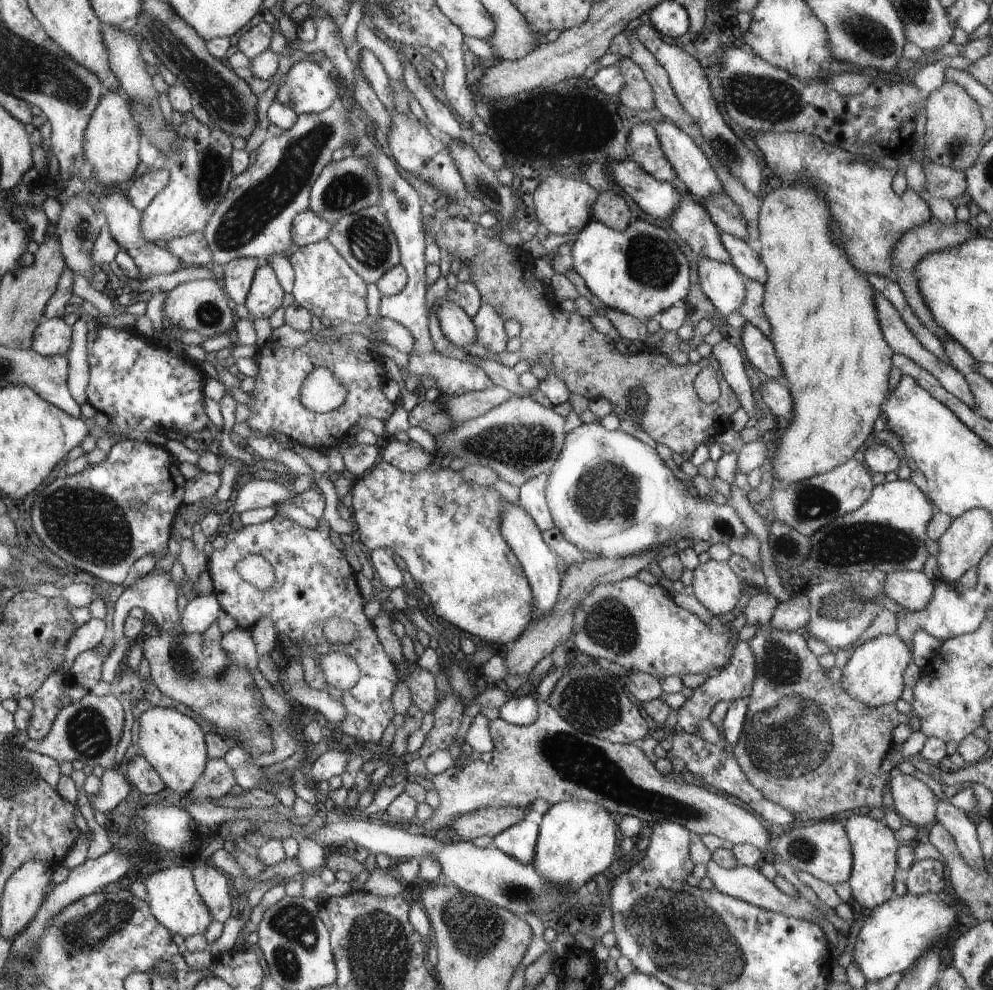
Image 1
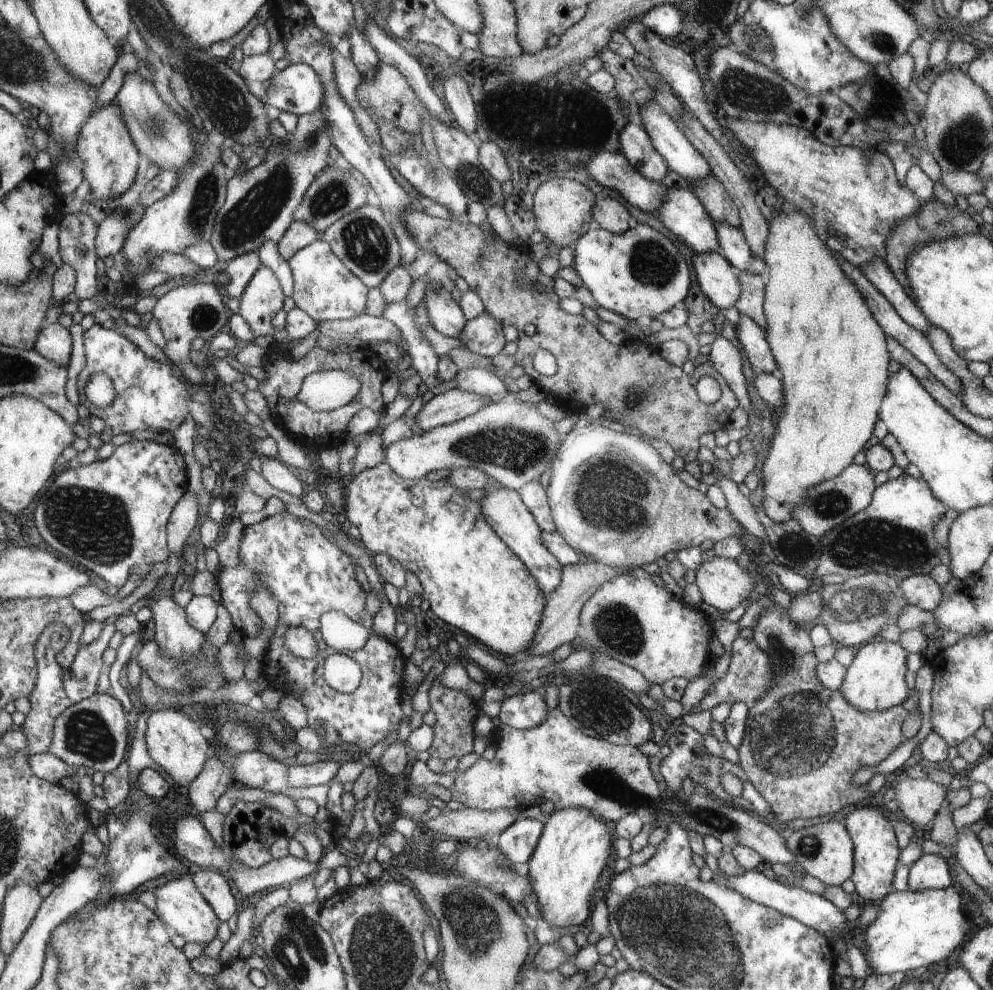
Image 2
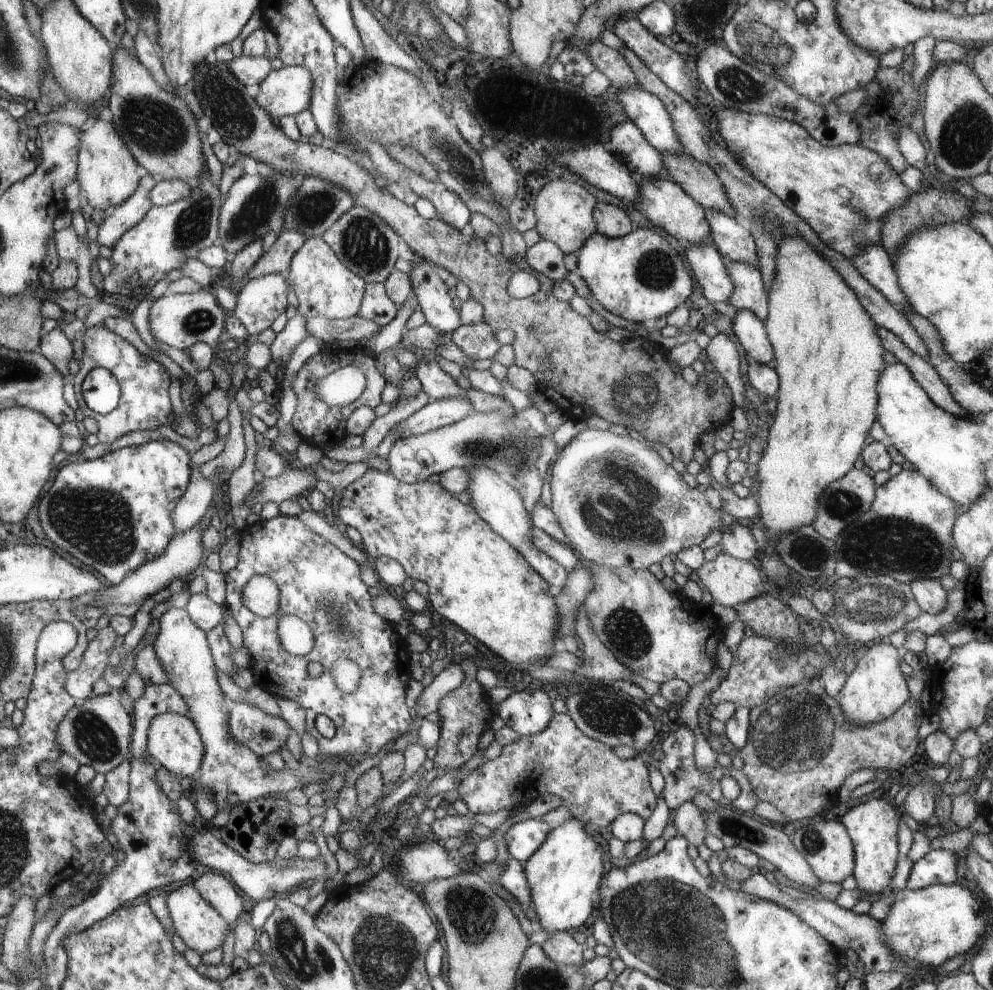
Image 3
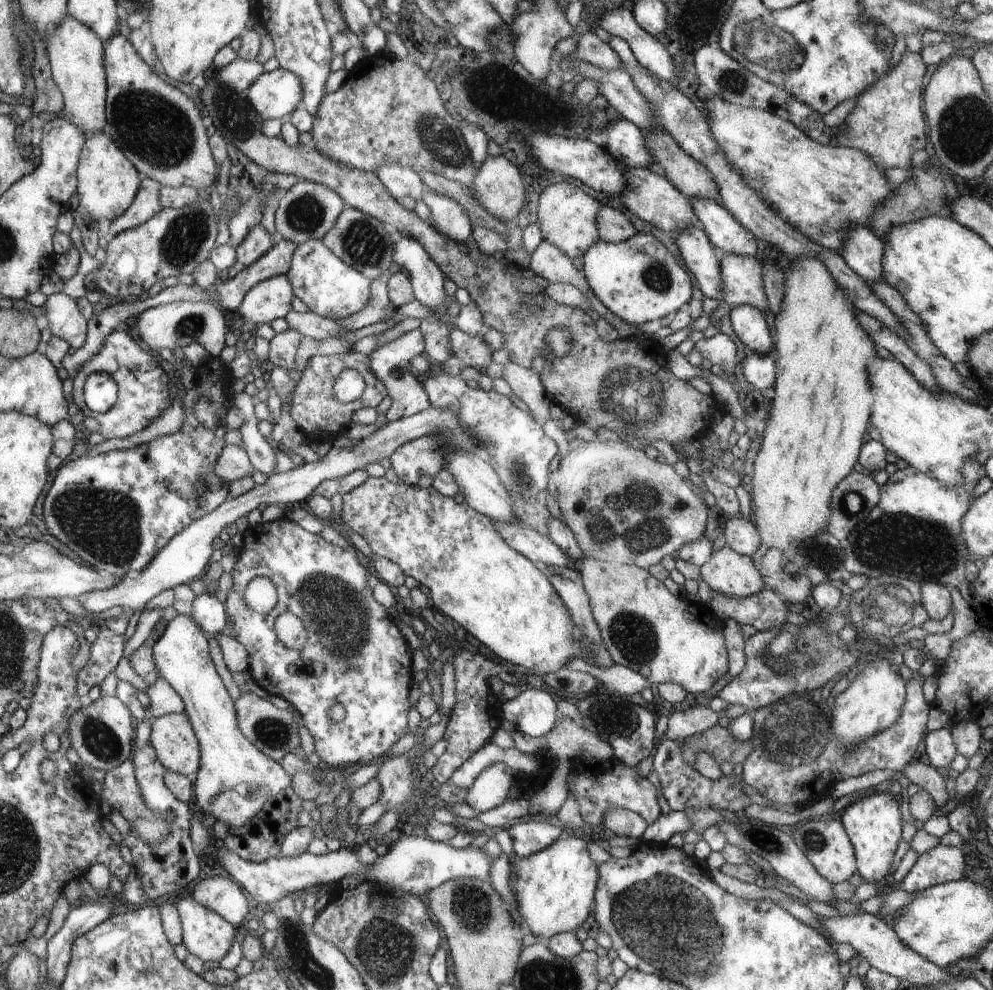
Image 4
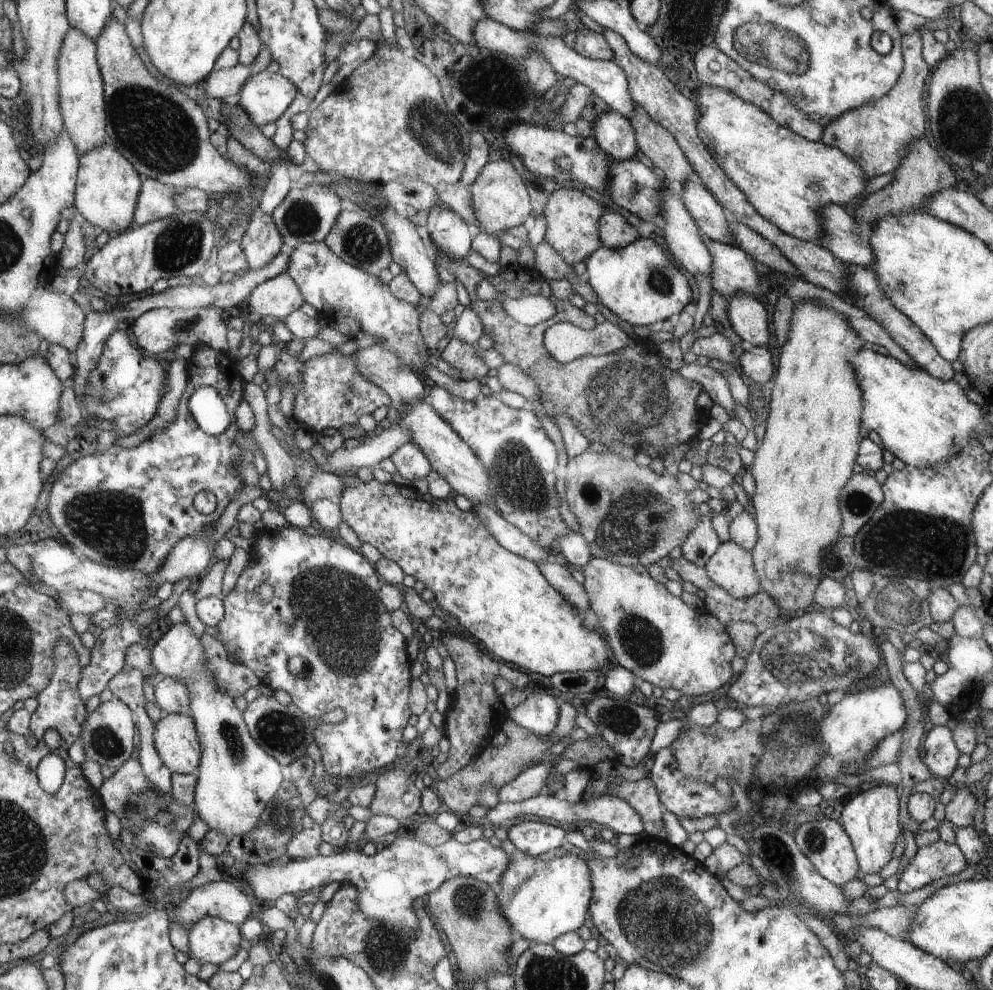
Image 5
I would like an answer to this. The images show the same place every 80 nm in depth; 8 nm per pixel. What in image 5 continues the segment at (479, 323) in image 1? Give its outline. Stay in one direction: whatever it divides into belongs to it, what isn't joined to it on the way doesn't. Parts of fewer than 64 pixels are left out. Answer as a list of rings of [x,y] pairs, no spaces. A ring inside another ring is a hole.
[[[449,338],[443,344],[442,350],[437,354],[444,362],[448,362],[458,375],[458,380],[480,380],[489,374],[489,368],[481,358],[478,358],[476,352],[480,351],[477,346],[472,346],[457,340]]]

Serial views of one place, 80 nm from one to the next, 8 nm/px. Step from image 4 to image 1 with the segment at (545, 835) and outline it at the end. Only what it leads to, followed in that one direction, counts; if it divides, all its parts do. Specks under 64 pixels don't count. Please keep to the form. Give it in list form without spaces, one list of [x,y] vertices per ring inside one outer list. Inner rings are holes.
[[[522,819],[497,834],[492,840],[492,846],[521,863],[530,865],[535,860],[538,840],[539,826]]]

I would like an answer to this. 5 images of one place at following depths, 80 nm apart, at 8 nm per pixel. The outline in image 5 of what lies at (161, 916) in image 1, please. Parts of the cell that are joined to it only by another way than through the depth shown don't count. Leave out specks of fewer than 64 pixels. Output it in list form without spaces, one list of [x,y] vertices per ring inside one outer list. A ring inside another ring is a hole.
[[[202,917],[194,926],[188,926],[189,944],[192,957],[200,962],[220,966],[230,960],[242,942],[238,925],[228,924],[224,919]]]

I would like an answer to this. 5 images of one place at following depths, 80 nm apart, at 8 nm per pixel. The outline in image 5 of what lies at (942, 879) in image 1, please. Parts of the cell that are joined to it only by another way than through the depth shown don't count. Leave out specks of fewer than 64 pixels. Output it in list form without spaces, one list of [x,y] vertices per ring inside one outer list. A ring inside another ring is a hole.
[[[938,839],[931,845],[917,849],[899,876],[897,889],[901,894],[912,892],[930,884],[932,880],[957,874],[967,866],[967,860],[956,843]]]

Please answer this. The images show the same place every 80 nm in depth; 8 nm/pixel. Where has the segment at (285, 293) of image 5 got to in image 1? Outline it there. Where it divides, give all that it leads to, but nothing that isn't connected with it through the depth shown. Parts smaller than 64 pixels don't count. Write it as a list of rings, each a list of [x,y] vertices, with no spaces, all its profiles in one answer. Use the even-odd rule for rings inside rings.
[[[263,262],[255,272],[247,299],[243,304],[248,308],[254,322],[259,318],[264,321],[276,312],[277,308],[283,306],[284,293],[272,267]]]

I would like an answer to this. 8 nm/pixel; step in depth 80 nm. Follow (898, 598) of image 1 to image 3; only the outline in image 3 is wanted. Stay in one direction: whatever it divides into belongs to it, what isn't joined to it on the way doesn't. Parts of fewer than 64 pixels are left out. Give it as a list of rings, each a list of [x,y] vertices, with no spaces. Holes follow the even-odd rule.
[[[918,579],[909,584],[913,590],[916,602],[925,613],[937,615],[947,607],[949,594],[944,590],[939,580]]]

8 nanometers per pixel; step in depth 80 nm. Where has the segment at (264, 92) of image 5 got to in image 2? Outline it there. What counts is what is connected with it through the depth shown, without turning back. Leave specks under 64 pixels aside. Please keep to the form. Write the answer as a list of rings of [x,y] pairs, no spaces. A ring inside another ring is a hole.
[[[304,63],[290,65],[283,71],[276,70],[270,78],[266,102],[275,109],[299,117],[318,111],[323,100],[322,79]]]

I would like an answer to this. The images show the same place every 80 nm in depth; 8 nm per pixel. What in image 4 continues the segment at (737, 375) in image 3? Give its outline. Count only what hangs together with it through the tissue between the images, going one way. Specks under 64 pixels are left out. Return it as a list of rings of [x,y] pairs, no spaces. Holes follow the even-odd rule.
[[[721,331],[713,337],[701,339],[695,342],[695,349],[708,358],[712,363],[717,363],[726,370],[733,373],[736,366],[736,352],[738,348],[728,335]]]

